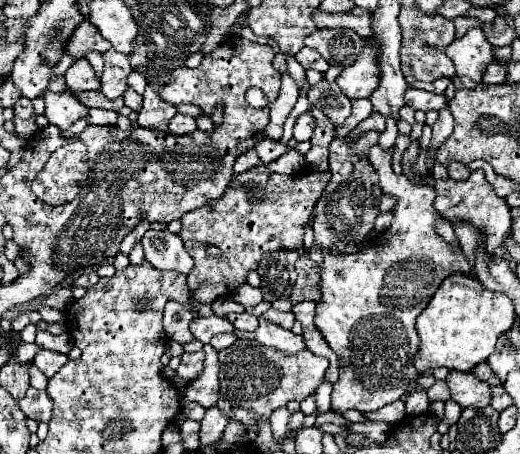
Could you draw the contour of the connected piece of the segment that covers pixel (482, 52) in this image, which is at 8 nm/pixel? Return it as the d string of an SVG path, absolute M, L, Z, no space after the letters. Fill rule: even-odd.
M474 27L456 39L450 49L446 49L446 55L454 61L462 85L474 89L482 81L486 67L494 61L494 47L486 41L482 29Z

